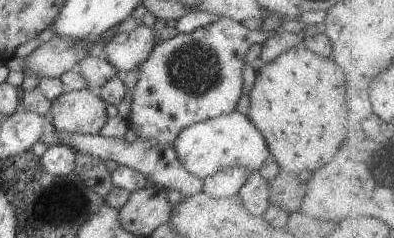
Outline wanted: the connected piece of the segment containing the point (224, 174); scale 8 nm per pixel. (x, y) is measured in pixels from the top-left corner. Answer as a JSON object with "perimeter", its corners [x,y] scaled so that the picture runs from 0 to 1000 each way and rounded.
{"perimeter":[[[586,702],[543,723],[515,752],[513,803],[543,836],[602,819],[637,731],[642,727],[617,702]]]}

